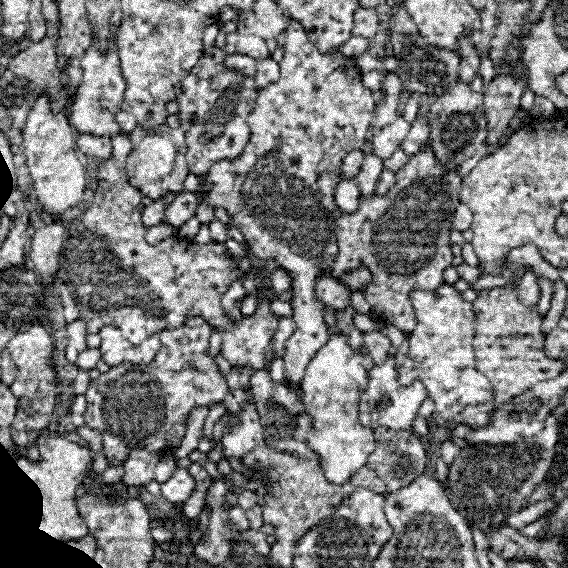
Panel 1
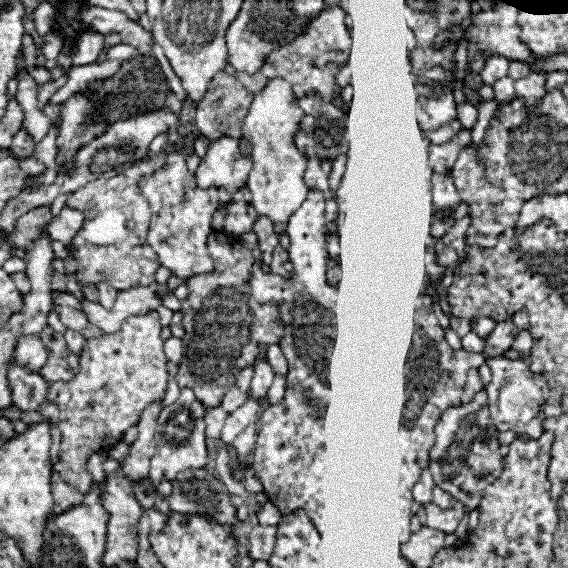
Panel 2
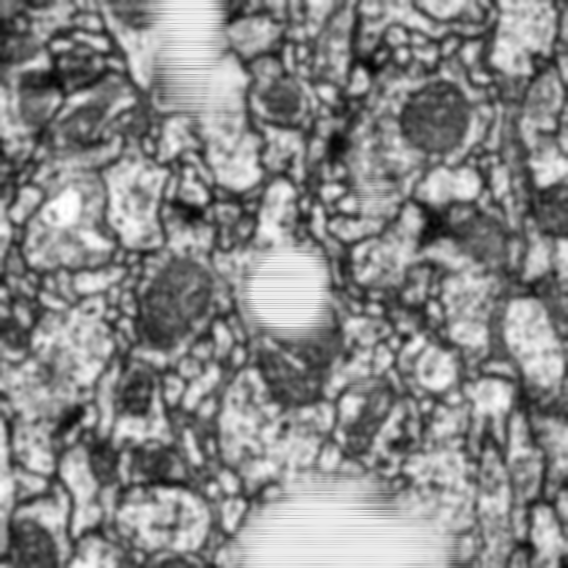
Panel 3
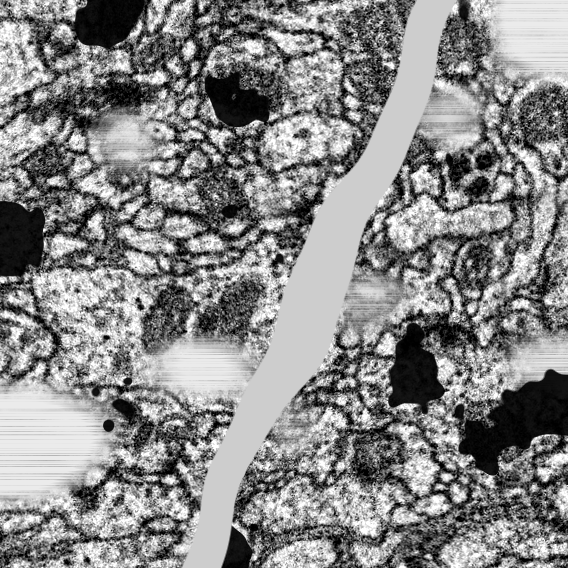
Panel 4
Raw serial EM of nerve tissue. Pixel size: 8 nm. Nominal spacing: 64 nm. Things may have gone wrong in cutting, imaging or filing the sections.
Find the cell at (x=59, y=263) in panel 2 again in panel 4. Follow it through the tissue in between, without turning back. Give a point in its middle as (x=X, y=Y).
(x=204, y=37)

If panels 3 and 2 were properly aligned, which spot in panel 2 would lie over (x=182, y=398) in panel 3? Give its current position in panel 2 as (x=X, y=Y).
(x=223, y=423)

